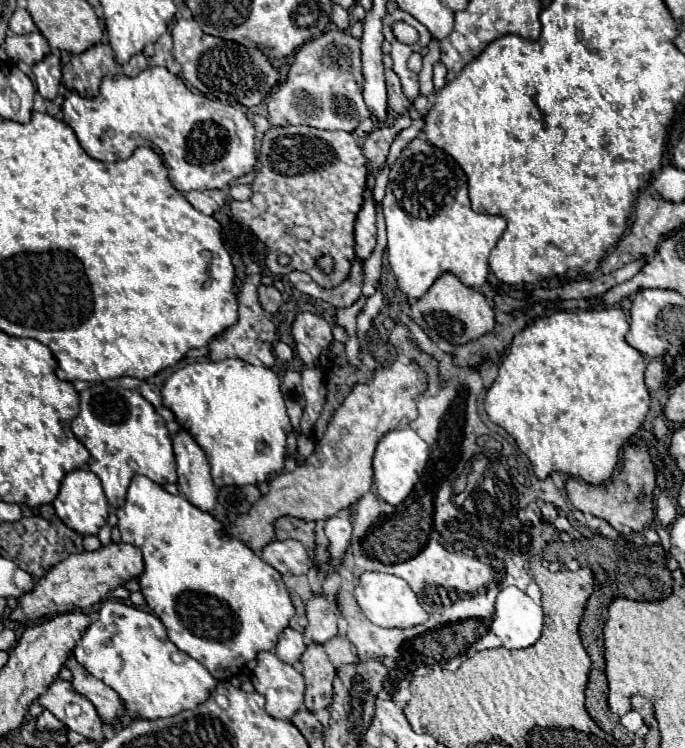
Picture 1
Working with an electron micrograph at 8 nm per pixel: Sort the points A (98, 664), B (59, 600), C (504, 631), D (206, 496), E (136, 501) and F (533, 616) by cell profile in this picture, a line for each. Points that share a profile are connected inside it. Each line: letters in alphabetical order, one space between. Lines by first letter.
A
B
C F
D
E

